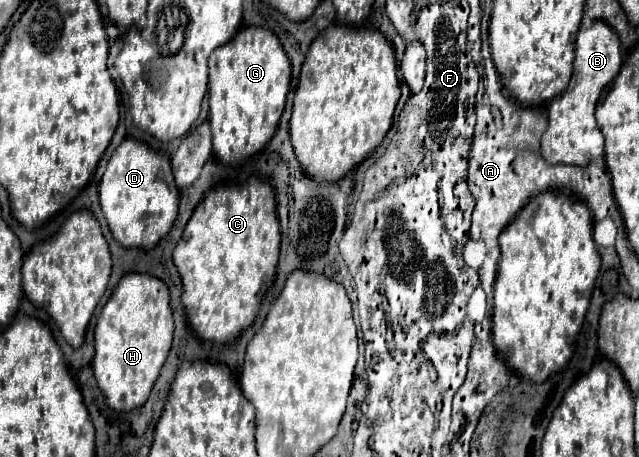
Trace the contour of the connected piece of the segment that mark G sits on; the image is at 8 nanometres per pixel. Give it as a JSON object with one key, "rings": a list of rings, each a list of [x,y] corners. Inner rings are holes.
{"rings":[[[261,26],[241,28],[237,36],[217,48],[209,58],[209,124],[213,134],[213,154],[225,164],[237,164],[259,152],[275,134],[285,108],[291,82],[291,62],[281,48],[281,40]]]}

